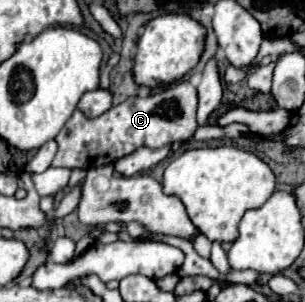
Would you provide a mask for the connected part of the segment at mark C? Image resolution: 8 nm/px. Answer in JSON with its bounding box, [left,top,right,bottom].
[53,82,197,168]

